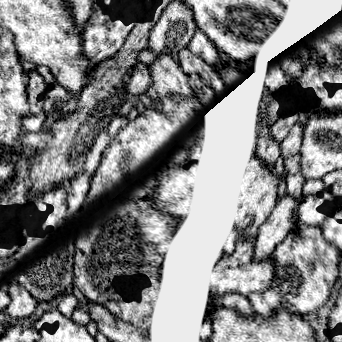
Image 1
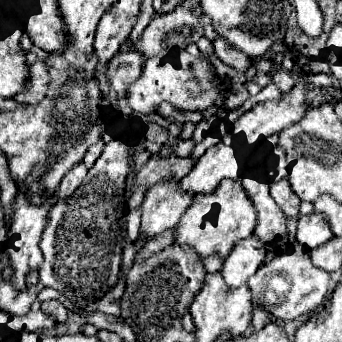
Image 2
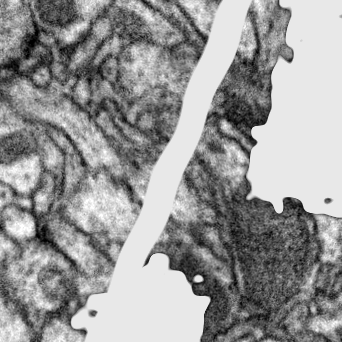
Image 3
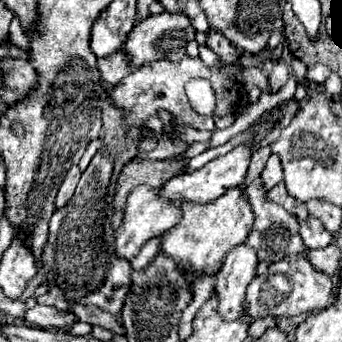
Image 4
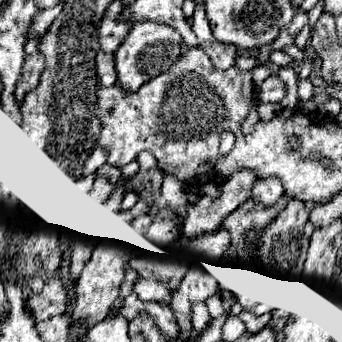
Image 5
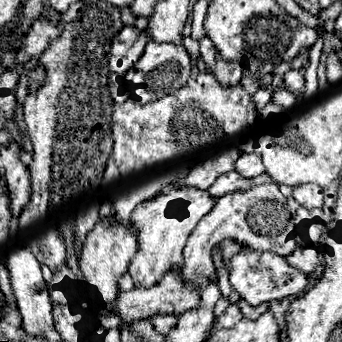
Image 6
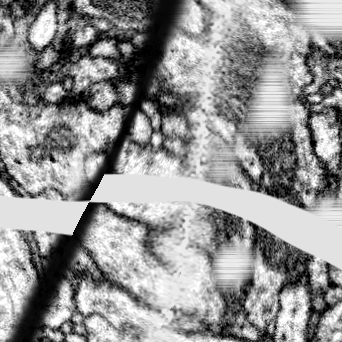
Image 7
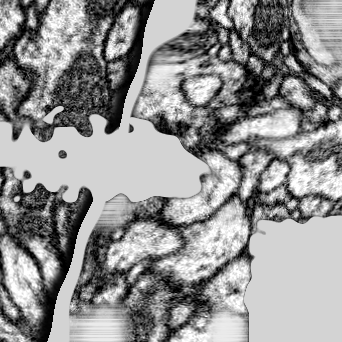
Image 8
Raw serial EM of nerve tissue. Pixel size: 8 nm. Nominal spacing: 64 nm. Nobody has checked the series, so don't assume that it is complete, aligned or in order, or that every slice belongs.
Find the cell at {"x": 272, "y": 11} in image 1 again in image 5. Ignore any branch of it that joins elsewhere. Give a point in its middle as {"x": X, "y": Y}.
{"x": 242, "y": 12}

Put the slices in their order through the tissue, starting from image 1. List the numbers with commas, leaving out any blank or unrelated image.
1, 3, 2, 4, 8, 7, 6, 5

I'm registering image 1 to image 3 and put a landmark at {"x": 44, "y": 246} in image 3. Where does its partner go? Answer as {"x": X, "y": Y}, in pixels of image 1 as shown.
{"x": 294, "y": 237}

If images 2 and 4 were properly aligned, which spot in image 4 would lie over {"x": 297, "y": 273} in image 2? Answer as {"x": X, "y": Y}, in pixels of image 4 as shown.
{"x": 299, "y": 270}

